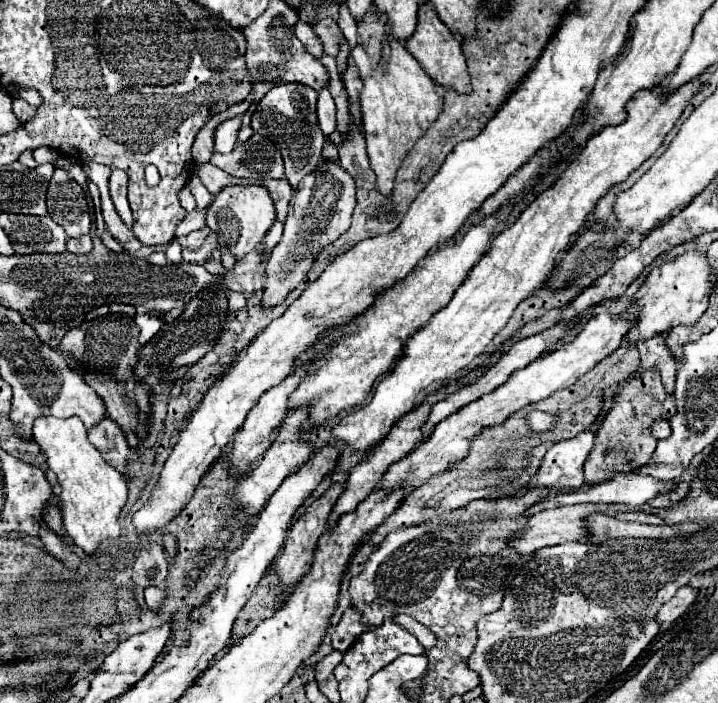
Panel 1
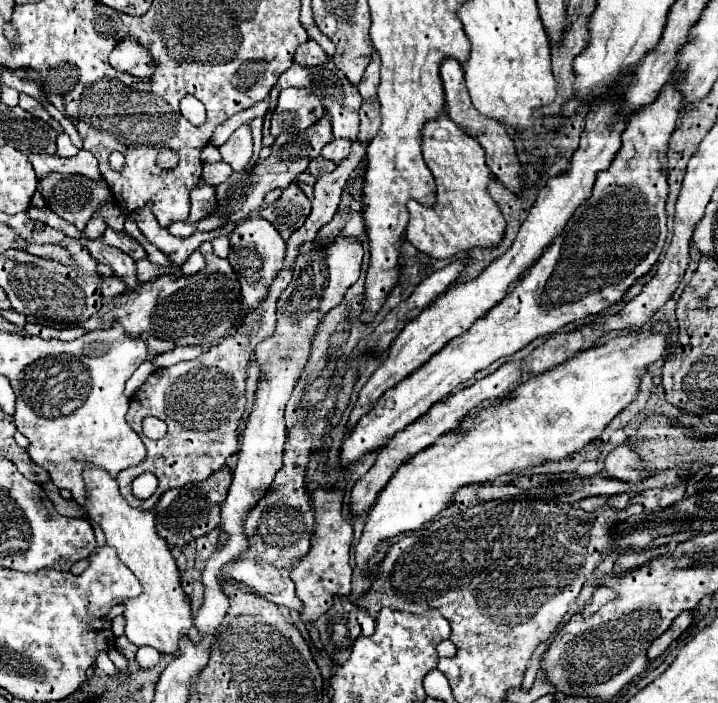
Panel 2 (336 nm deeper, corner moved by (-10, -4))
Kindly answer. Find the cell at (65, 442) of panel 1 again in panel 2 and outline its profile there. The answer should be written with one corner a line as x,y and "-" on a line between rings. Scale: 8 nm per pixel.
87,464
83,470
85,482
85,502
81,504
89,520
97,522
105,532
107,544
117,550
117,558
137,576
143,592
137,598
123,602
125,616
125,636
135,646
153,646
161,654
179,654
179,640
183,636
195,638
197,630
193,626
191,608
181,590
181,578
175,558
167,542
157,534
155,514
151,510
141,510
129,506
121,494
117,480
103,468

